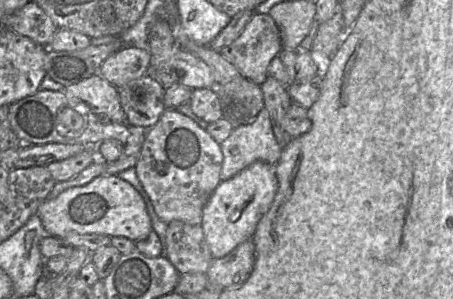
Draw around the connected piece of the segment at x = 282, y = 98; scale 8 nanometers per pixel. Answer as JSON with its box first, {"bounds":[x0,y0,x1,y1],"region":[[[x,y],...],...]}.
{"bounds":[261,76,294,148],"region":[[[270,76],[261,84],[261,90],[264,98],[264,107],[268,110],[274,135],[281,148],[283,148],[294,138],[283,129],[283,118],[292,100],[288,94],[287,87]]]}

